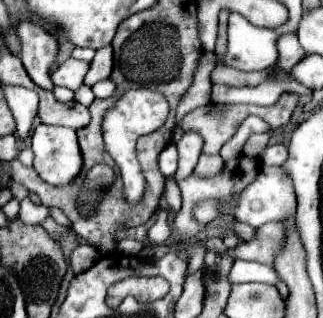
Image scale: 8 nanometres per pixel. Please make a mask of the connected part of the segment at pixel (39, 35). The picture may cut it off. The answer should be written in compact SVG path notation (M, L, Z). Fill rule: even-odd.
M22 21L16 27L16 35L20 39L20 61L30 79L42 89L54 89L48 71L58 51L56 39L32 21Z

